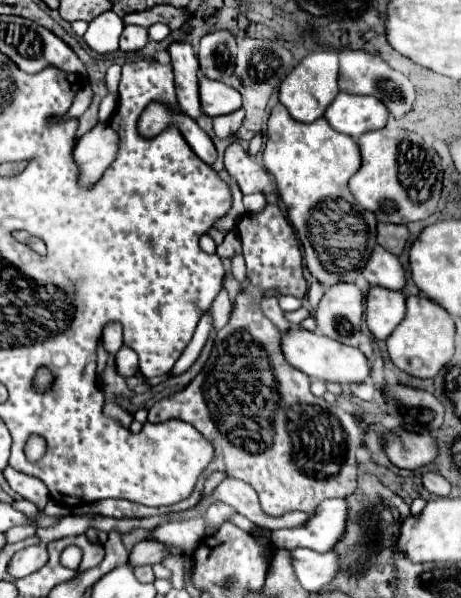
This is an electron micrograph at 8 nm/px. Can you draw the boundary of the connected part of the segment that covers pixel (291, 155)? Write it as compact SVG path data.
M277 103L267 119L267 143L263 151L263 163L265 169L273 175L277 183L277 191L285 203L287 217L293 223L303 249L305 249L305 261L311 277L319 281L323 287L331 287L337 283L355 283L355 279L361 275L373 247L377 245L377 219L371 211L357 205L355 197L351 195L347 181L349 177L361 167L361 153L359 145L353 137L347 137L327 123L327 119L317 119L313 123L297 123L291 119L287 109Z

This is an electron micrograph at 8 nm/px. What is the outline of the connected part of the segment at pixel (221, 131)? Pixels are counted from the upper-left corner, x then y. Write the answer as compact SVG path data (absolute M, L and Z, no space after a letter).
M239 109L235 113L229 113L227 117L217 117L215 119L215 135L219 139L225 139L229 135L235 135L243 123L243 117L245 117L245 111Z

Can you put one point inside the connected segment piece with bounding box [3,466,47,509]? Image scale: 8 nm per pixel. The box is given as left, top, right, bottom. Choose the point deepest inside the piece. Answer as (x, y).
(29, 488)

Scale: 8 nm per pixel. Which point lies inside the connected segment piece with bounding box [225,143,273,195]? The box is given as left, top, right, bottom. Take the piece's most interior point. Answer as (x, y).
(252, 179)

